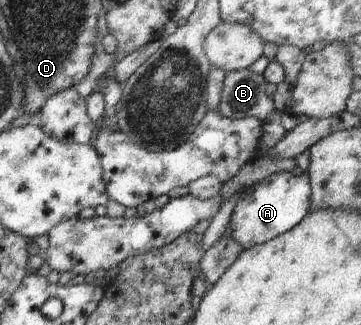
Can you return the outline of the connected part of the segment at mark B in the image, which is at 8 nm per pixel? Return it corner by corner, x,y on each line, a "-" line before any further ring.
251,69
228,71
223,80
223,89
217,110
222,116
229,119
244,119
254,117
264,124
271,122
268,118
277,112
272,97
266,95
264,86
267,82
262,75
252,72

